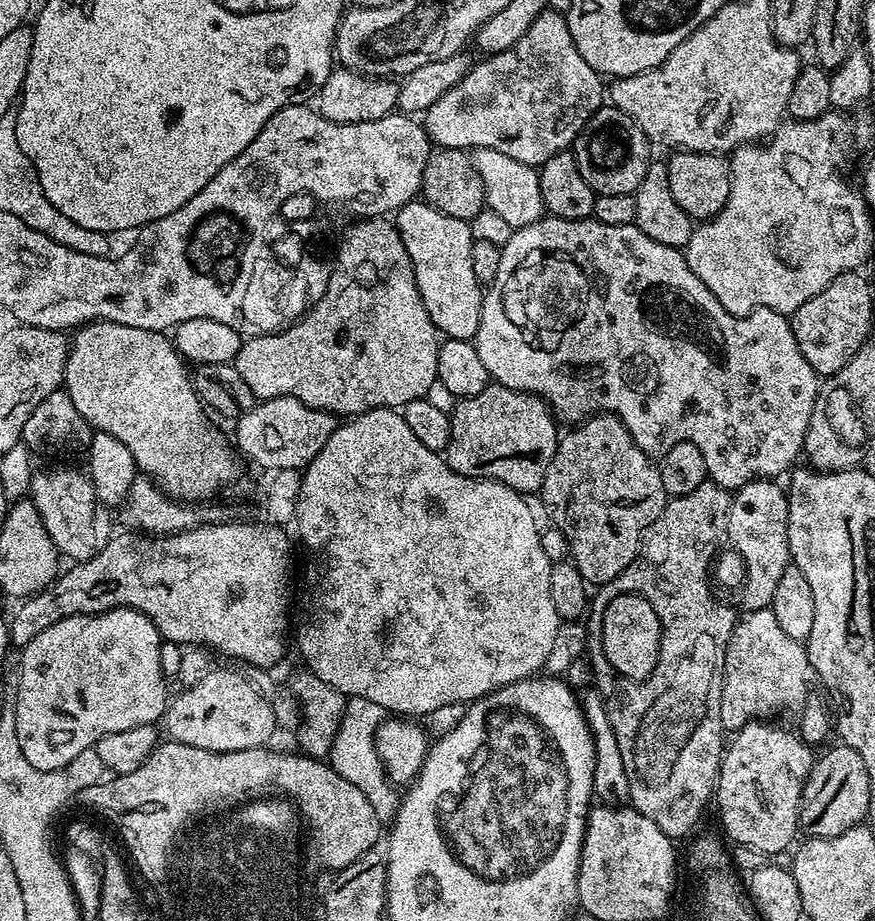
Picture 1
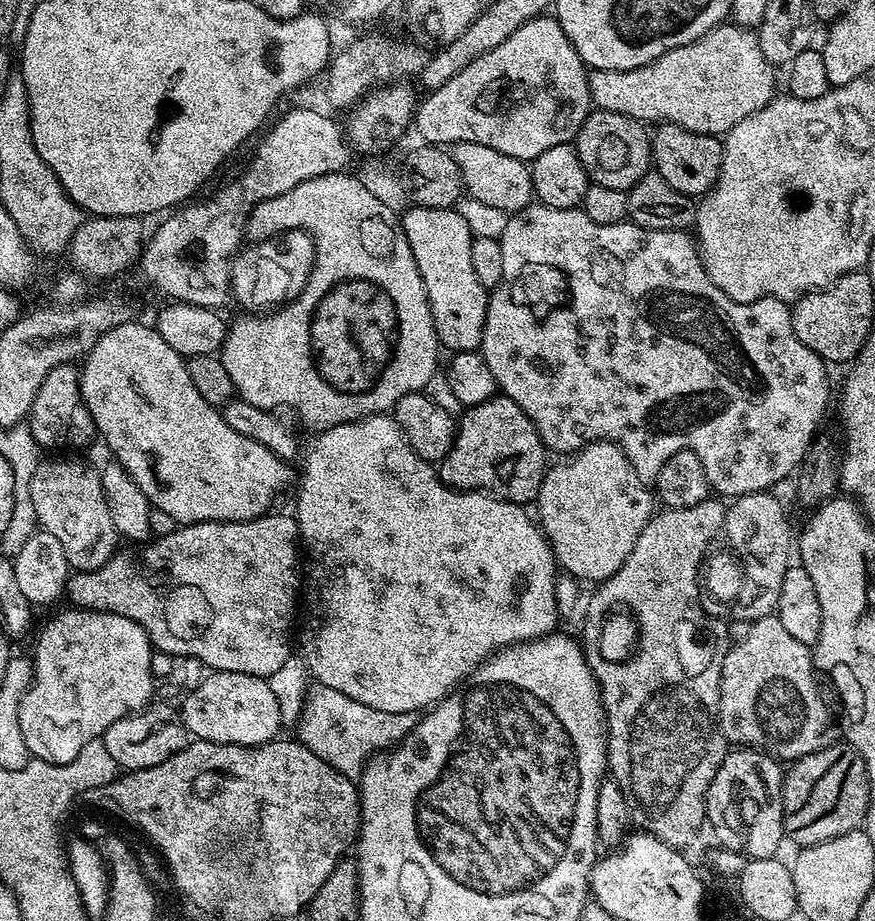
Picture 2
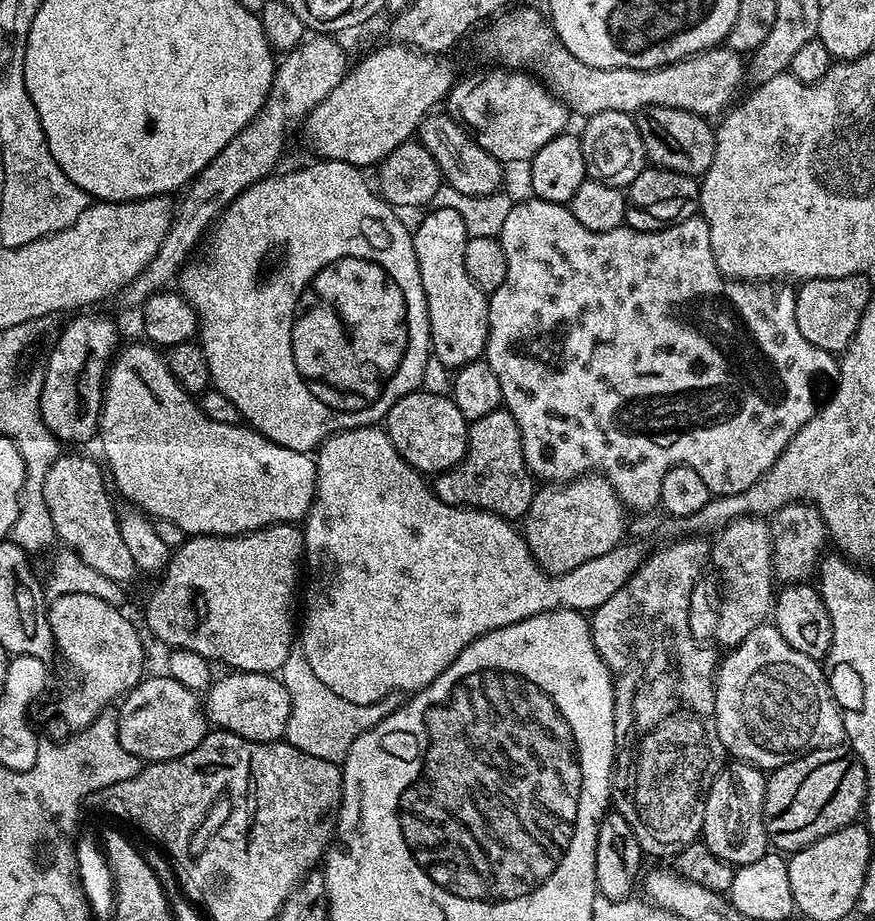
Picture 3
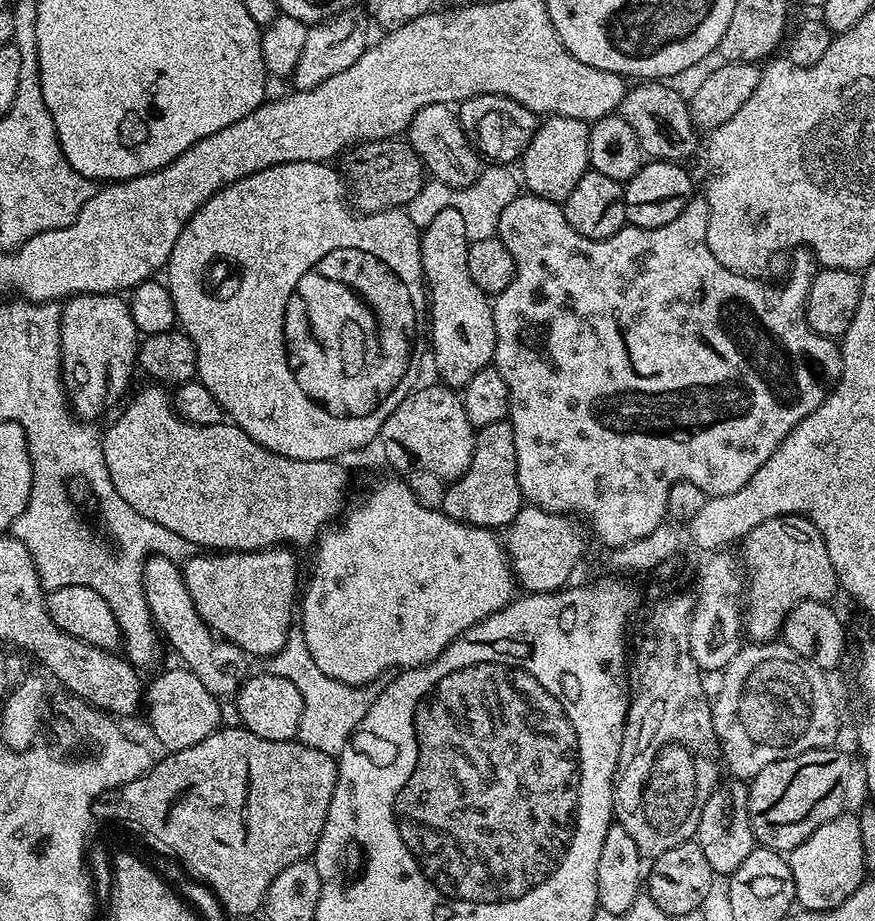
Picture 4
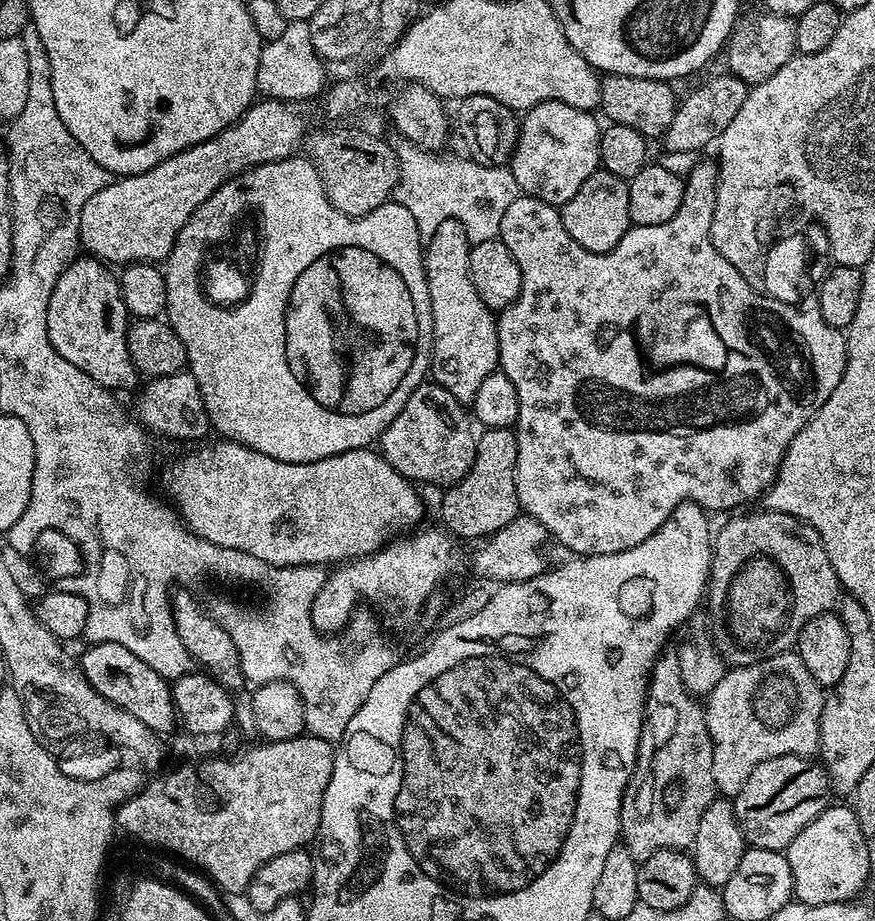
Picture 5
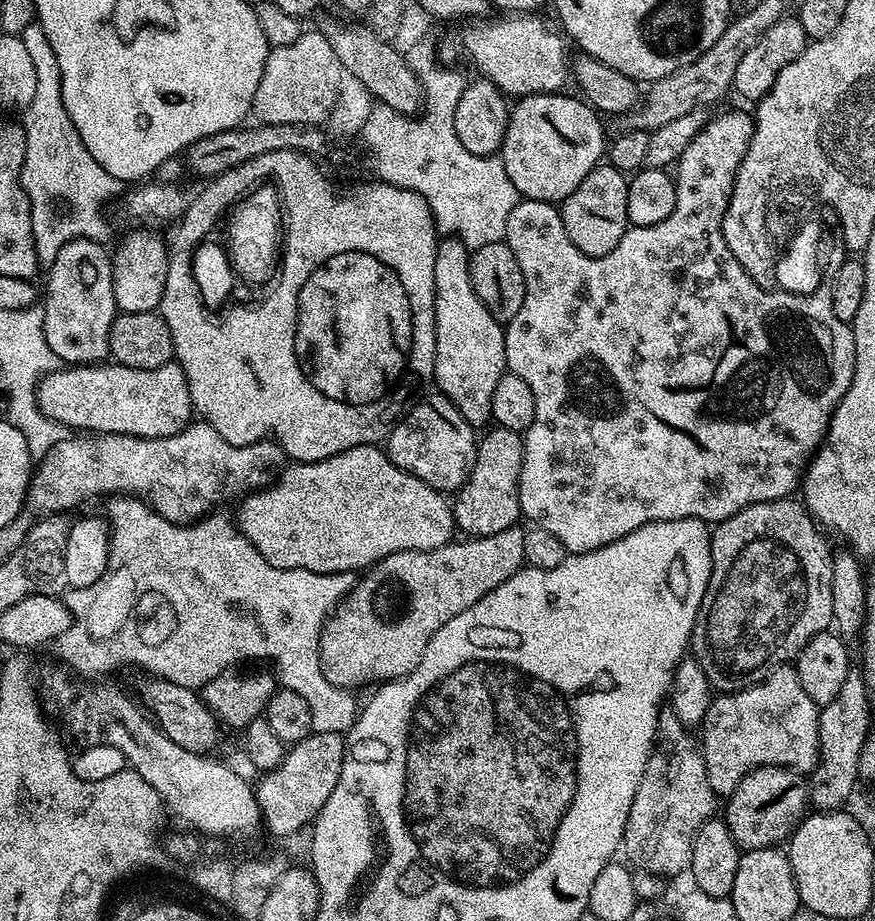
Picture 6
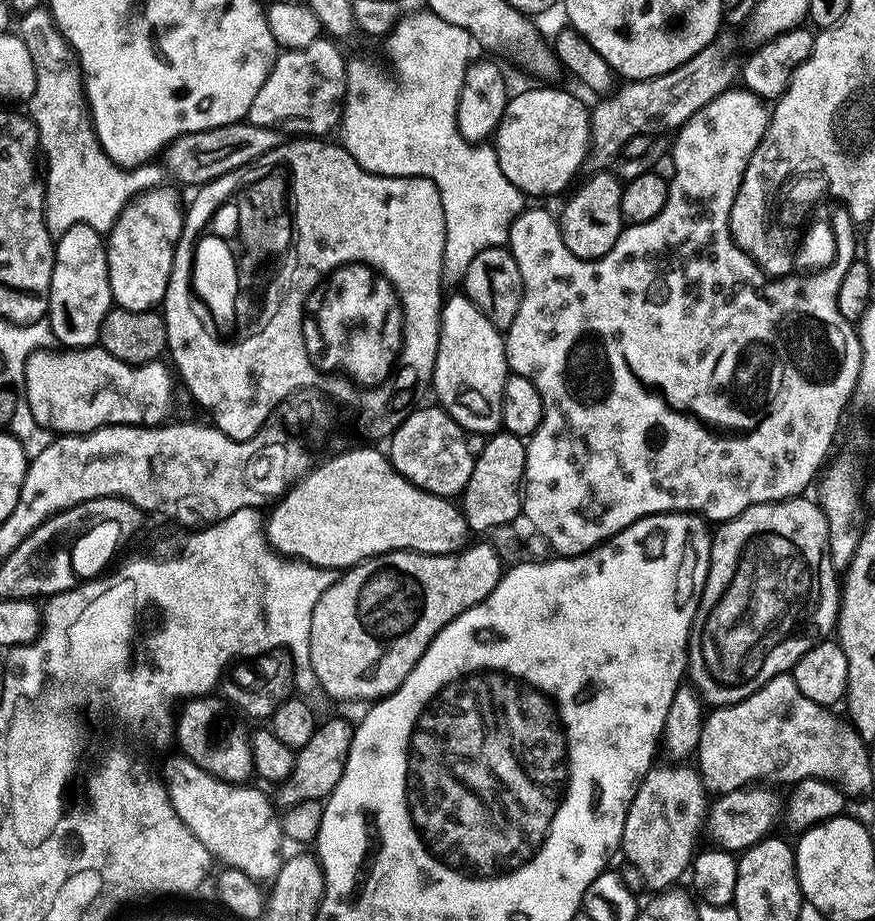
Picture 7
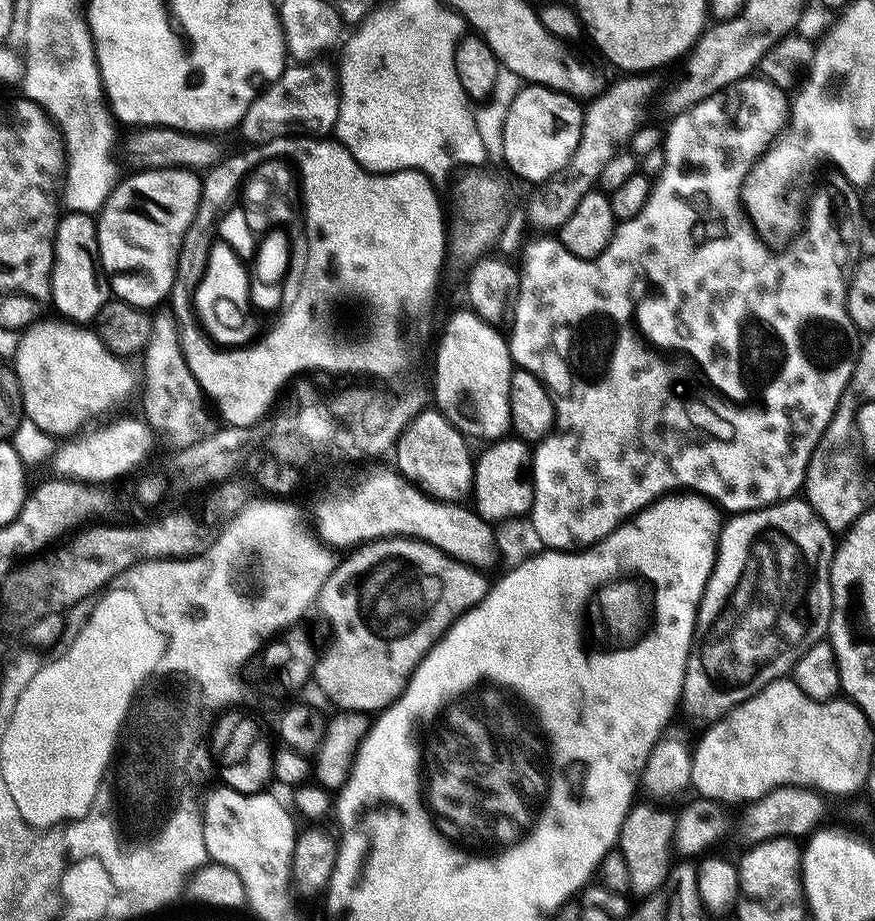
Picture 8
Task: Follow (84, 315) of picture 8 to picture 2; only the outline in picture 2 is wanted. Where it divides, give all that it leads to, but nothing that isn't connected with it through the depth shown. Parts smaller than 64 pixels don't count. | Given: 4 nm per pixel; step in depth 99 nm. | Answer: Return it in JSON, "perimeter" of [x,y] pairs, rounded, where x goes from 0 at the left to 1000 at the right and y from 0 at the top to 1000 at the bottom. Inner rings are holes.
{"perimeter":[[[86,394],[67,395],[48,410],[48,419],[43,419],[37,445],[30,453],[32,465],[47,488],[96,486],[105,477],[111,477],[110,460],[91,426],[91,405]]]}

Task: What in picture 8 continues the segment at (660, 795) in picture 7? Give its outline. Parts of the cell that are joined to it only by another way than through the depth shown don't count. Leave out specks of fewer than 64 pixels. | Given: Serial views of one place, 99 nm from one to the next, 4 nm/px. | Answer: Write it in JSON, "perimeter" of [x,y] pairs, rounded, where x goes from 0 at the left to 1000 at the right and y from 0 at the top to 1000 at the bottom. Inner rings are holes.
{"perimeter":[[[728,872],[719,879],[711,893],[706,913],[706,924],[714,933],[715,947],[719,950],[718,963],[721,972],[723,974],[727,972],[727,975],[735,975],[745,969],[751,969],[761,958],[766,939],[770,934],[768,906],[773,896],[771,885],[767,881],[758,882],[754,878],[758,876],[741,873]]]}

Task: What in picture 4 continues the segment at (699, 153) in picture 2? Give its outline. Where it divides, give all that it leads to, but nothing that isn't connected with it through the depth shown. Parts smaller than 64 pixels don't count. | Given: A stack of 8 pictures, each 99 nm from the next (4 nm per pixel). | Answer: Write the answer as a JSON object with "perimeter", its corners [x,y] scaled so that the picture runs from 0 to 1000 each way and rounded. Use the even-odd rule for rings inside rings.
{"perimeter":[[[727,89],[711,106],[706,125],[720,136],[729,149],[731,164],[747,174],[785,175],[785,169],[795,165],[798,140],[790,128],[787,110],[782,109],[767,96],[763,89]]]}

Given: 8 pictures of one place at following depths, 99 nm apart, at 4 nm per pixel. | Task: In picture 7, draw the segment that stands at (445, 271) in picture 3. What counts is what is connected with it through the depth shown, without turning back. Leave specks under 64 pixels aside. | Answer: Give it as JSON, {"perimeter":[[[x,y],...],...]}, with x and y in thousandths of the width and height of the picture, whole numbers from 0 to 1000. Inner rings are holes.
{"perimeter":[[[529,319],[506,327],[503,337],[503,370],[498,396],[494,400],[493,420],[498,421],[502,442],[523,458],[531,470],[573,468],[574,432],[583,401],[576,383],[573,357],[554,345]]]}

